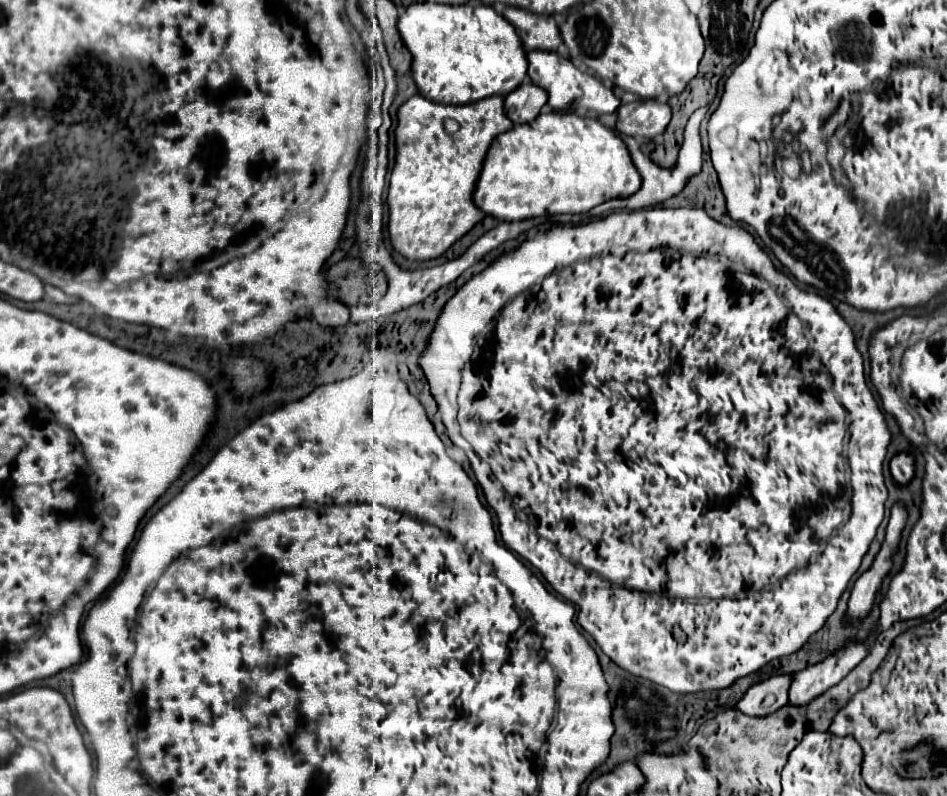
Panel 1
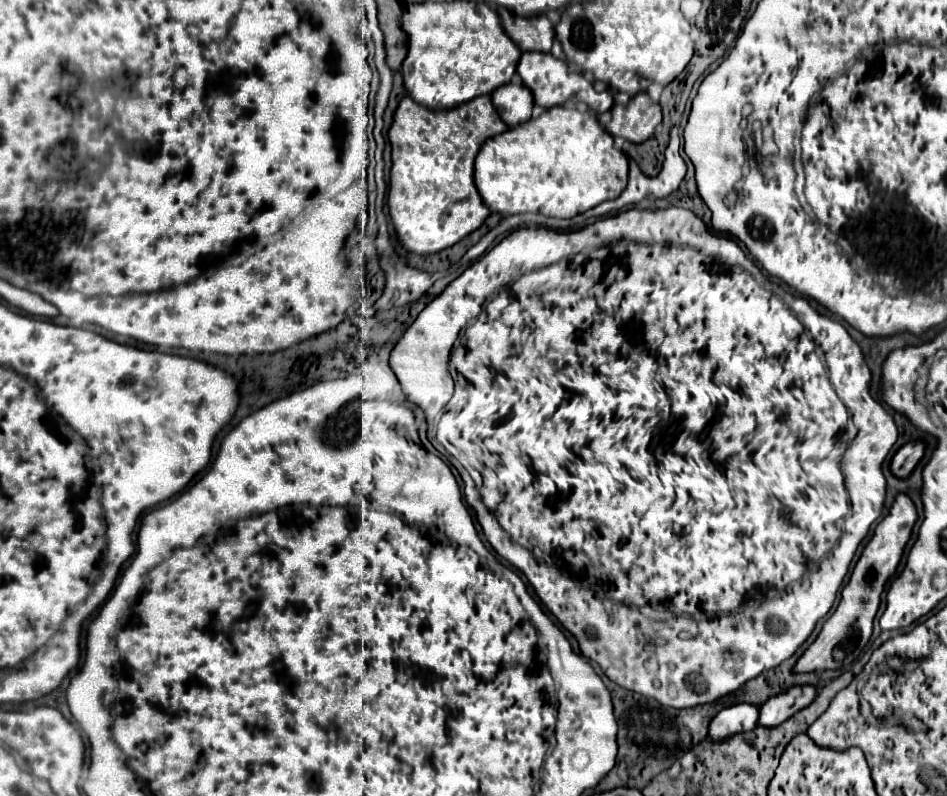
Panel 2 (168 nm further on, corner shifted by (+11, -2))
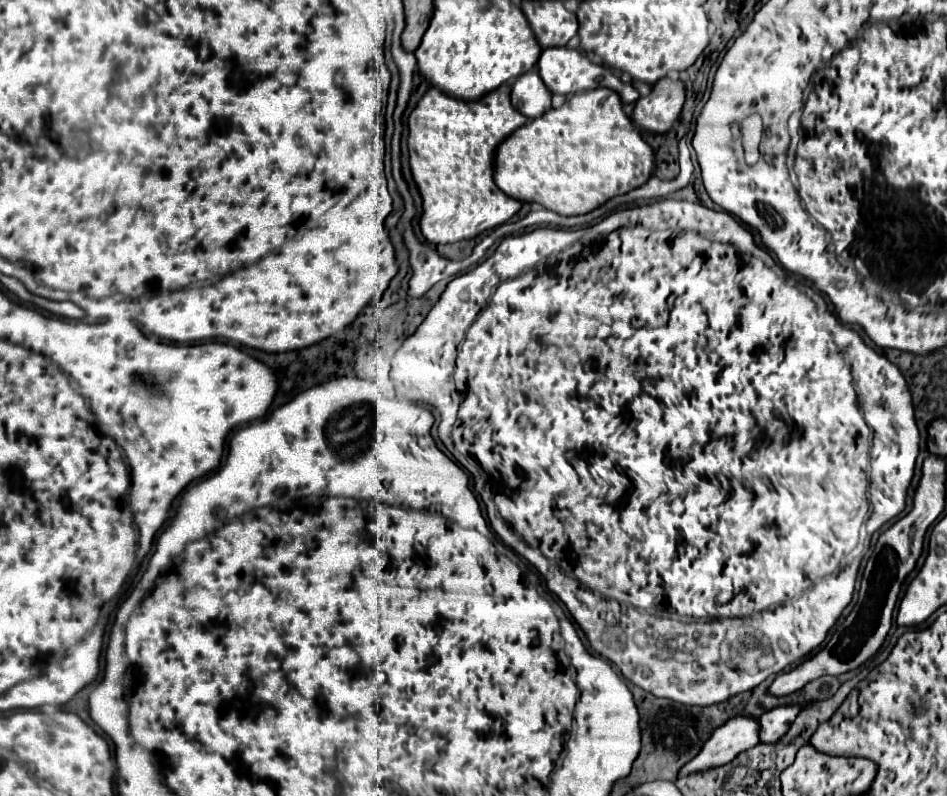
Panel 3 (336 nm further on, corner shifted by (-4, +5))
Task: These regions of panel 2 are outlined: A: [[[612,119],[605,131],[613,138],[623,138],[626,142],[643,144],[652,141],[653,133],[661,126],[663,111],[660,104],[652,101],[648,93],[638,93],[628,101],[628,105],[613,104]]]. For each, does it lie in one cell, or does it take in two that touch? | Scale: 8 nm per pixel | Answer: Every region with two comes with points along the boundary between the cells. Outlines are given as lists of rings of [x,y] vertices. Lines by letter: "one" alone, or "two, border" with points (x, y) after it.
A: one

